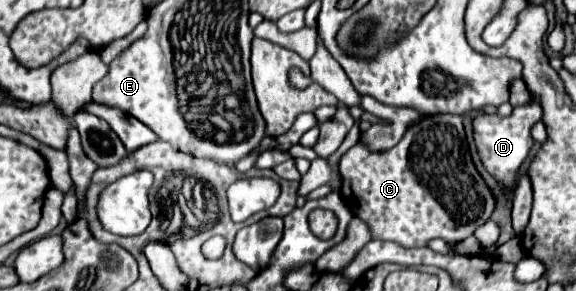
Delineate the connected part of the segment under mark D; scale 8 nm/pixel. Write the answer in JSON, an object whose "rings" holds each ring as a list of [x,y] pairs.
{"rings":[[[536,98],[528,106],[518,106],[514,112],[506,118],[500,118],[498,114],[484,114],[474,120],[474,140],[480,154],[482,164],[492,172],[502,184],[512,184],[518,166],[524,162],[532,148],[532,136],[530,126],[536,124],[542,118],[542,108],[536,102]]]}

